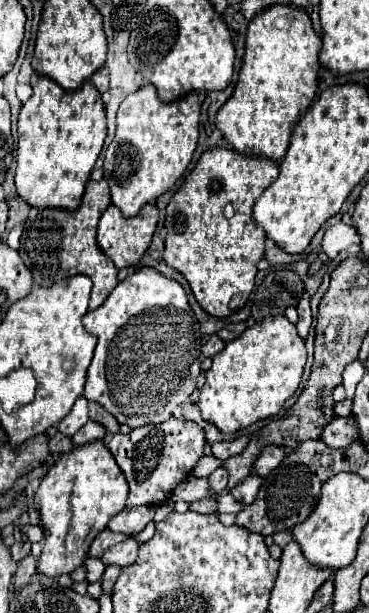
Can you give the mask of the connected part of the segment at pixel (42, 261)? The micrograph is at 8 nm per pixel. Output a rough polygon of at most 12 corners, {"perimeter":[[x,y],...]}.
{"perimeter":[[88,182],[74,212],[24,222],[18,254],[34,284],[86,274],[96,310],[118,268],[96,244],[108,182]]}

